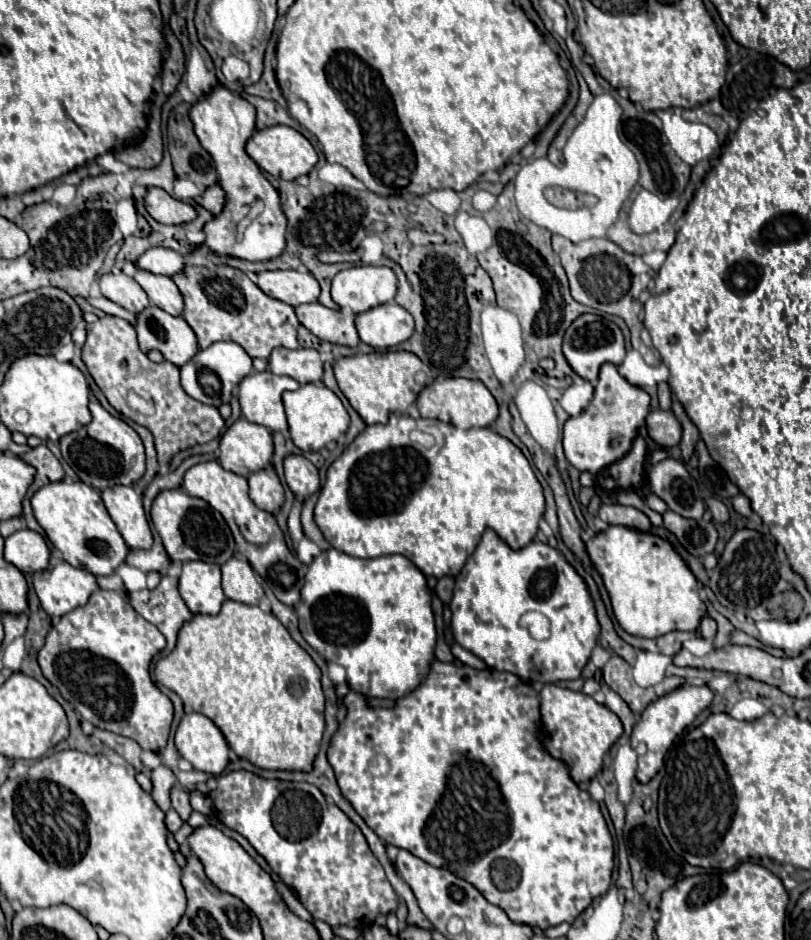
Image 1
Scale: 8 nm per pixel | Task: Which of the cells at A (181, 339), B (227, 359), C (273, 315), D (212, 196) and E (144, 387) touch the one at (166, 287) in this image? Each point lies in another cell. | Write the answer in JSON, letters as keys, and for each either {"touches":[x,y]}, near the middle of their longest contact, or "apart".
{"A":{"touches":[165,312]},"B":"apart","C":{"touches":[181,295]},"D":"apart","E":"apart"}

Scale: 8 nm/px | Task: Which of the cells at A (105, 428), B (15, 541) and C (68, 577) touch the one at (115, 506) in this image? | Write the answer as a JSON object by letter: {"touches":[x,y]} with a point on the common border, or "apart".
{"A":{"touches":[116,484]},"B":"apart","C":"apart"}

